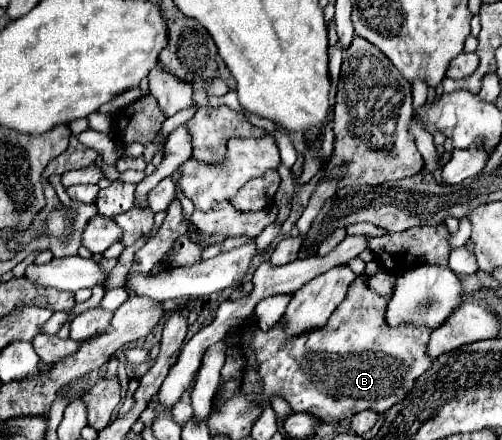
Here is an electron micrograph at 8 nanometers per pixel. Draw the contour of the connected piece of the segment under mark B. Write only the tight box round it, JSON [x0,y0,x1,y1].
[239,275,433,423]

